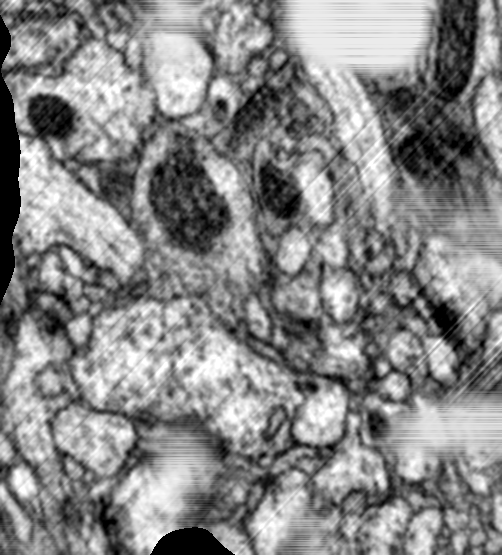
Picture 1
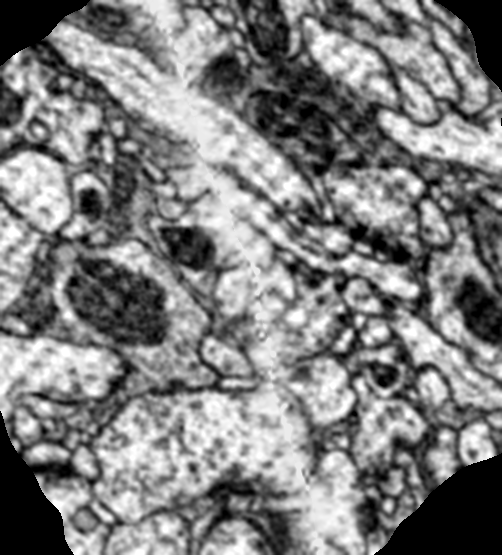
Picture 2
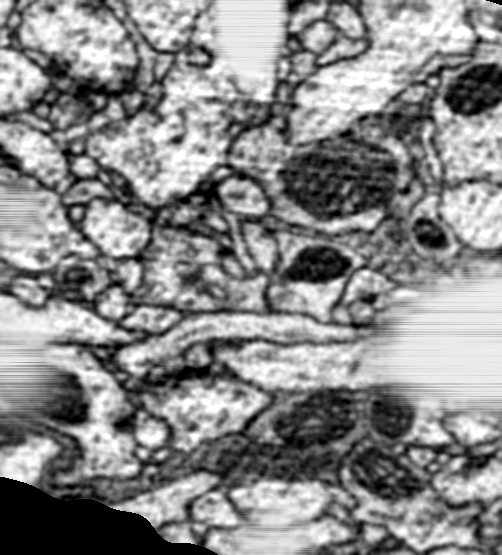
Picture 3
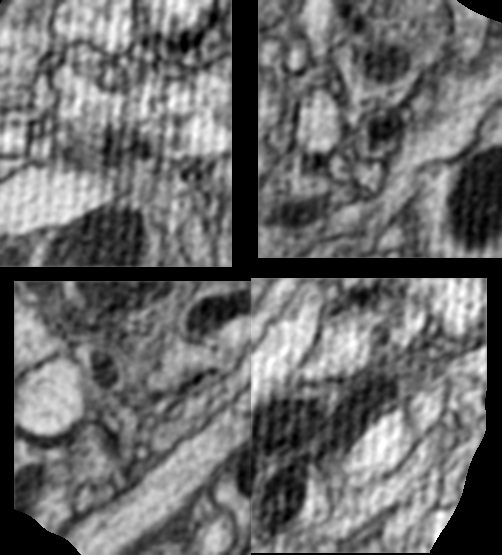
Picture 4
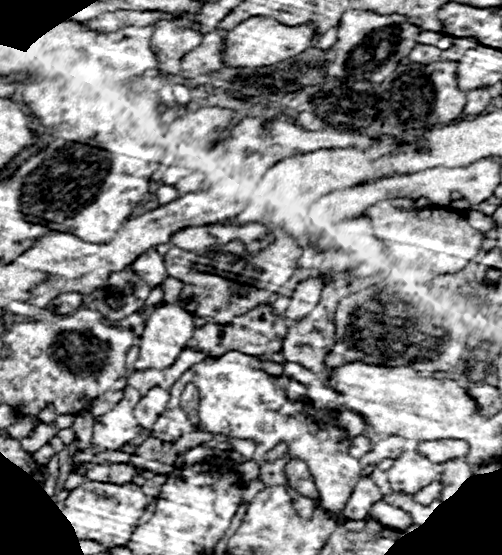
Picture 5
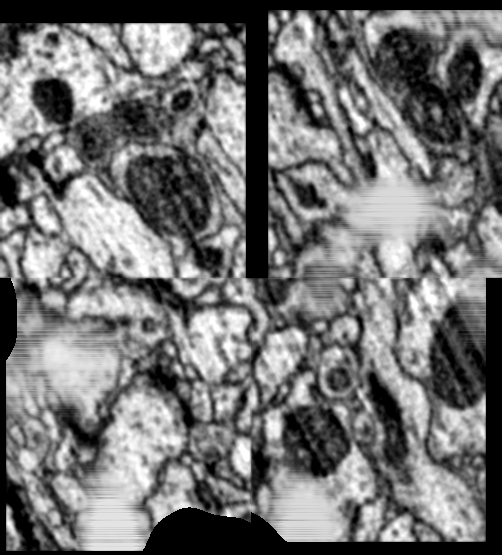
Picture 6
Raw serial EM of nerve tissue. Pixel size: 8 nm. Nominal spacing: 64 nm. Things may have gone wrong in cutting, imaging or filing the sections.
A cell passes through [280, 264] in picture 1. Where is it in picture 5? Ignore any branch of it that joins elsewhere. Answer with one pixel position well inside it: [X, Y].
[303, 300]

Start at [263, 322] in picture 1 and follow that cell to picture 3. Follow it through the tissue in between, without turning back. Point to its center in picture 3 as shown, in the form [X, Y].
[241, 194]

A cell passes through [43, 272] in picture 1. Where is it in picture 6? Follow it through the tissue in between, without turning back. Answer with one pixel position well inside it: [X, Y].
[12, 217]

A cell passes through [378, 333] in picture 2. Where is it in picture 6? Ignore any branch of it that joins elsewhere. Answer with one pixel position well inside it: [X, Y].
[344, 331]

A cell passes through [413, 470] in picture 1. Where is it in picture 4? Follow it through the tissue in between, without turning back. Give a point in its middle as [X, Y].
[421, 103]

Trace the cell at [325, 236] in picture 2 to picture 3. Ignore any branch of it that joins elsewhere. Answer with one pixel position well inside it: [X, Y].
[196, 358]

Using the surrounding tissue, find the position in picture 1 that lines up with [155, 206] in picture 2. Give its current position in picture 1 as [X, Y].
[269, 148]

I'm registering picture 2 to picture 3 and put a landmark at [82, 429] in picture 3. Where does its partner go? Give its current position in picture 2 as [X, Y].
[474, 255]

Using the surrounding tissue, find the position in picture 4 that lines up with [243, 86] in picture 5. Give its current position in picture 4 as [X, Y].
[381, 391]

